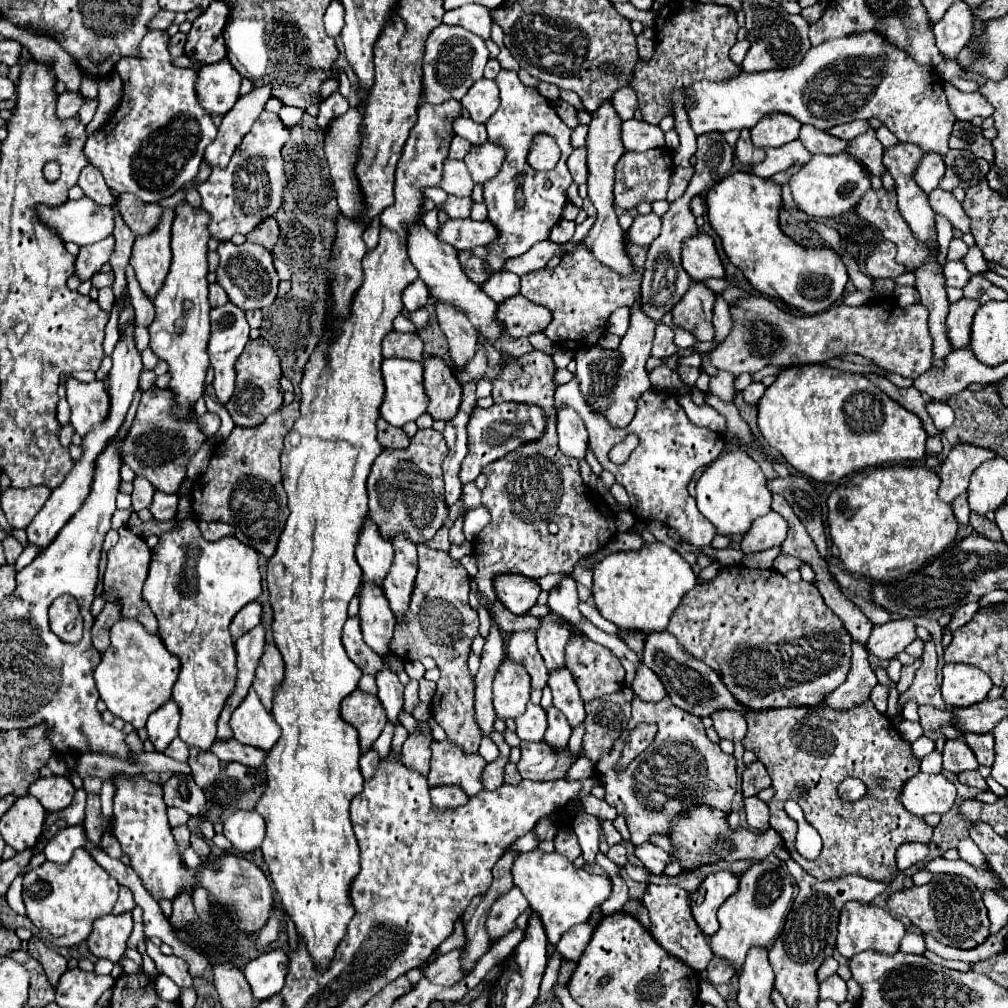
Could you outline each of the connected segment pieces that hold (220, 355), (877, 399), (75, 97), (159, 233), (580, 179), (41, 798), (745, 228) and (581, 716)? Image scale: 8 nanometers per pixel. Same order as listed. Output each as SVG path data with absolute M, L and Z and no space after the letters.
M232 302L218 306L218 308L212 308L210 320L212 320L212 338L208 344L208 354L210 354L210 366L216 372L214 390L220 398L220 402L226 404L234 392L234 382L236 382L236 368L234 366L236 366L236 360L242 354L242 350L250 338L250 324L246 320L246 312Z
M822 364L790 366L782 370L776 382L768 386L766 396L762 396L758 402L758 428L768 446L780 452L794 470L826 484L840 482L842 478L866 468L914 462L926 456L928 434L922 426L922 420L914 412L902 408L868 378Z
M62 92L56 100L56 116L60 120L72 118L78 114L80 106L82 106L82 98L78 92Z
M166 208L162 224L150 236L138 236L132 248L130 266L136 272L136 280L140 282L144 294L154 300L160 288L164 286L166 274L172 264L172 248L170 248L170 224L174 218L174 208Z
M586 146L582 148L576 148L570 158L568 158L568 170L572 174L572 180L580 186L580 184L586 184L588 180L588 166L586 166Z
M50 776L40 778L30 786L30 794L38 798L38 802L46 808L46 812L58 812L66 808L74 798L76 788L72 786L68 776Z
M734 172L726 176L724 180L720 180L708 192L706 206L708 206L708 220L722 240L726 256L730 258L734 266L738 266L744 272L748 282L758 292L772 296L772 298L780 298L782 302L798 308L804 314L824 312L842 296L842 290L848 282L848 270L842 258L832 248L804 248L780 230L780 222L778 222L778 214L782 208L780 184L766 180L766 178L758 178L750 172Z
M562 668L562 672L554 672L554 674L550 674L548 686L552 688L554 706L560 712L564 712L570 726L576 728L576 726L584 724L586 710L584 710L584 702L580 698L580 692L578 692L578 686L574 684L572 674L566 668Z

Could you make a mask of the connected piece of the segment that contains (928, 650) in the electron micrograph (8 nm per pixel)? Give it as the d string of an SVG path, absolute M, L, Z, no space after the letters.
M926 642L924 656L922 656L922 666L916 670L912 686L900 694L898 698L898 712L902 712L904 704L908 700L916 700L918 704L930 704L934 708L944 708L944 698L940 694L940 684L936 678L936 650L934 642Z

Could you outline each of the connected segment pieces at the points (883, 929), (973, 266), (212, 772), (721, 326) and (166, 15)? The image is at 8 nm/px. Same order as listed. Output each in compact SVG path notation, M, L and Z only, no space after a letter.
M850 902L850 904L846 904L846 908L842 908L842 914L840 914L836 948L846 958L852 958L854 954L864 952L864 950L896 954L900 950L900 940L904 936L906 936L906 926L898 918L890 916L890 912L876 908L876 906L864 906L864 904Z
M976 244L970 246L970 250L968 250L968 254L964 256L962 262L966 264L966 268L968 268L972 274L978 274L978 272L988 270L988 268L986 268L986 260L984 260L984 256L982 256L982 252L980 252L980 248L978 248Z
M190 748L188 764L192 768L192 778L200 788L208 788L222 770L218 756L214 756L212 752L202 752L200 748Z
M717 294L712 322L715 330L714 342L719 344L725 340L732 328L729 305L721 294Z
M160 10L154 18L152 18L152 22L148 24L150 28L160 28L160 30L166 30L172 22L174 22L174 12L166 12L166 10Z

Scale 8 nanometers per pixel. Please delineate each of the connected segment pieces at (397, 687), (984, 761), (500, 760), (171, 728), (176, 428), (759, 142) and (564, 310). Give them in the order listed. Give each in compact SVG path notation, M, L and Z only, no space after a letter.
M388 662L386 668L378 674L376 684L378 684L378 698L386 710L388 722L394 728L400 726L400 714L404 710L404 686L398 680L398 676L388 668Z
M966 732L964 734L964 740L974 750L976 760L982 766L992 766L992 762L994 762L994 736L990 732L988 734L972 734L972 732Z
M494 732L492 740L496 742L496 746L500 748L500 756L487 764L482 773L482 784L486 790L495 790L504 784L504 766L510 762L510 746L504 742L502 734Z
M168 700L148 718L146 730L158 752L164 752L164 748L178 736L178 724L180 724L180 710L178 704L174 704L174 700Z
M150 388L142 394L142 400L138 404L136 418L132 422L132 428L124 440L122 448L122 460L128 464L138 476L144 476L152 482L152 486L166 494L176 494L180 484L186 478L186 466L190 458L200 450L200 446L206 442L206 436L202 434L196 418L176 418L172 414L174 394L170 390Z
M774 114L774 116L764 116L762 122L758 122L750 134L752 134L752 142L758 148L776 148L776 146L784 146L790 140L796 140L800 134L802 124L798 124L798 120L794 120L792 116L782 116L782 114Z
M628 242L628 252L634 256L634 264L638 264L638 276L618 276L616 272L610 272L604 264L600 264L588 248L580 246L572 256L564 256L554 270L542 268L524 274L520 294L534 304L550 308L552 322L548 324L544 334L560 344L560 348L576 352L596 346L598 340L606 334L610 314L620 306L634 304L640 290L646 250L648 248L634 248L634 244Z

